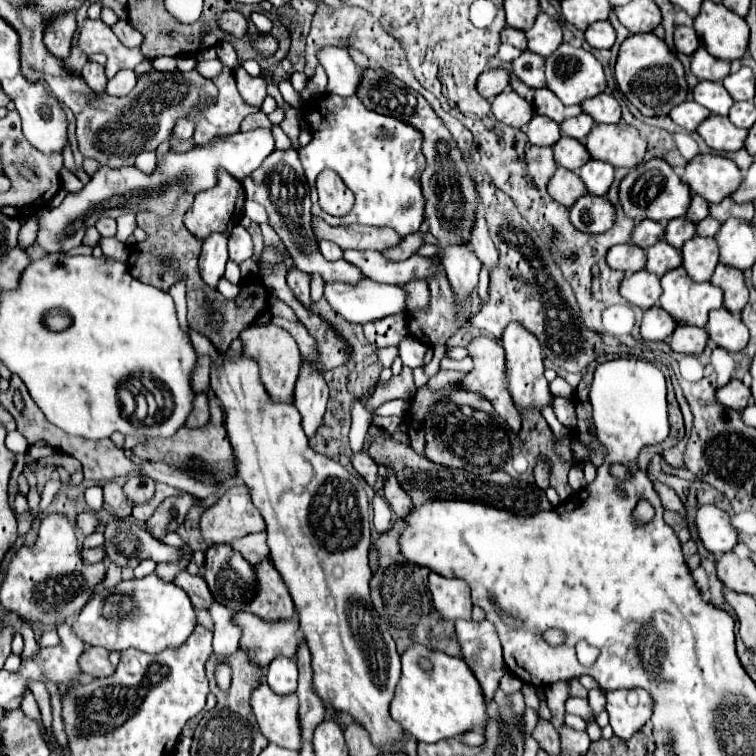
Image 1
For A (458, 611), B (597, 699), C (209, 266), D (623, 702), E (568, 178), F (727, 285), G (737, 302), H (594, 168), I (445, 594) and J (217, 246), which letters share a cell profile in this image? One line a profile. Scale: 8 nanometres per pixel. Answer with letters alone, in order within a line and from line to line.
A I
B
C J
D
E
F G
H

